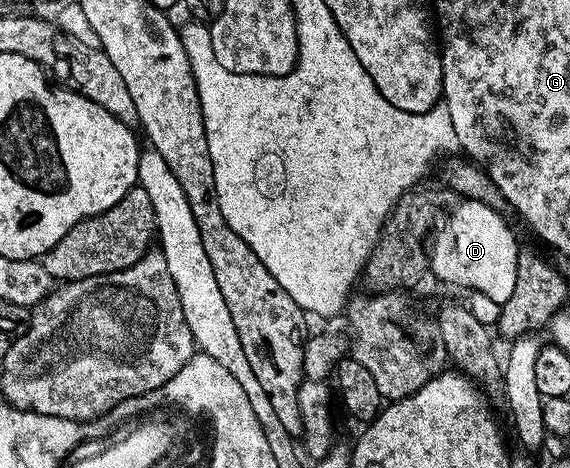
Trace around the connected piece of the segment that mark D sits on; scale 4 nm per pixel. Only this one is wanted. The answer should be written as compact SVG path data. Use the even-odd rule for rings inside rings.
M465 199L457 202L447 216L448 228L444 236L436 243L436 248L430 251L430 271L433 276L437 275L444 283L453 283L456 287L469 287L480 295L485 295L493 305L505 303L514 293L514 281L516 280L516 253L518 242L516 235L508 228L505 216L493 207L486 206L473 199Z

